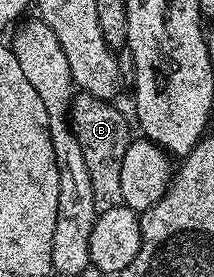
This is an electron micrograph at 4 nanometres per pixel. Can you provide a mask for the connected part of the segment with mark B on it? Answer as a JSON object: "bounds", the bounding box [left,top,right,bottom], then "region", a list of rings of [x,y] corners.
{"bounds":[71,93,133,211],"region":[[[76,93],[71,99],[71,130],[77,136],[77,144],[81,144],[81,152],[85,152],[85,168],[89,168],[89,176],[93,180],[93,200],[96,211],[108,210],[123,205],[121,196],[121,163],[125,161],[125,148],[133,140],[133,133],[127,127],[127,118],[111,106],[108,99],[98,98],[92,94]]]}

